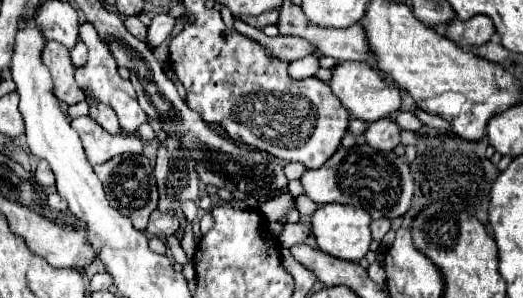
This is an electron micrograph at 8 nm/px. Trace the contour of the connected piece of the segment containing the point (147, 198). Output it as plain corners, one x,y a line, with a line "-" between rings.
125,153
125,155
117,155
109,159
103,165
95,165
93,169
103,183
109,203
113,203
113,207
121,211
121,215
129,217
139,231
145,231
149,215
157,209
157,199
159,199
153,167
149,159
143,153

